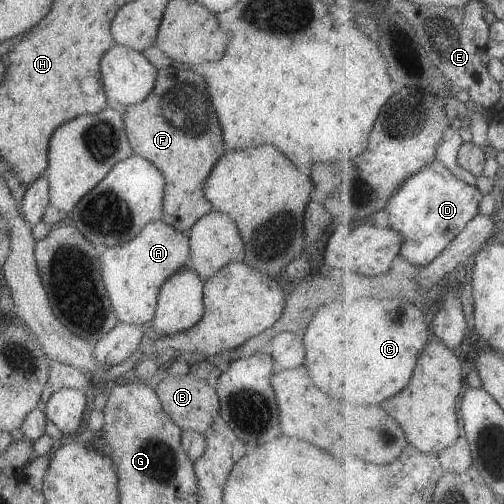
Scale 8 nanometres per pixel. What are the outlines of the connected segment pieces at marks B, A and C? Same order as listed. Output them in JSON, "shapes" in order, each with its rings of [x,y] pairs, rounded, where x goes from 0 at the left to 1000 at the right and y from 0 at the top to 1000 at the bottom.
{"shapes":[[[[331,744],[310,754],[304,772],[317,794],[321,812],[359,853],[375,851],[401,867],[413,855],[421,833],[435,821],[437,798],[425,768],[417,768],[403,752],[375,744]]],[[[319,438],[294,440],[272,464],[238,486],[196,500],[204,563],[236,641],[294,649],[304,631],[323,562],[353,536],[373,530],[373,472]]],[[[716,589],[700,599],[657,599],[631,611],[599,659],[605,710],[617,754],[649,786],[704,802],[756,802],[792,782],[815,756],[831,706],[853,675],[845,613],[800,589]]]]}

